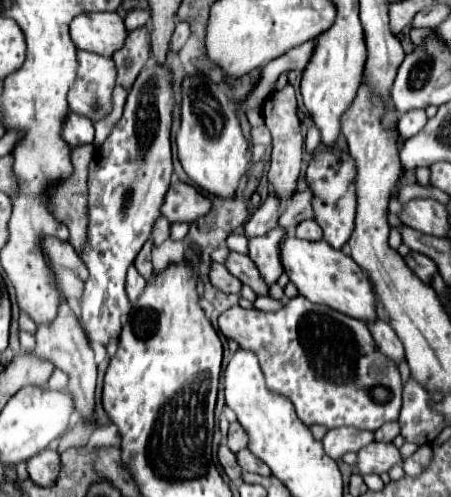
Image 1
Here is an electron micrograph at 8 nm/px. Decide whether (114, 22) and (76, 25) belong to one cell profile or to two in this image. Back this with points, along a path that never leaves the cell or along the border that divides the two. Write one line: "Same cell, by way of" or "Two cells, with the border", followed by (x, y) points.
Same cell, by way of (95, 36)

